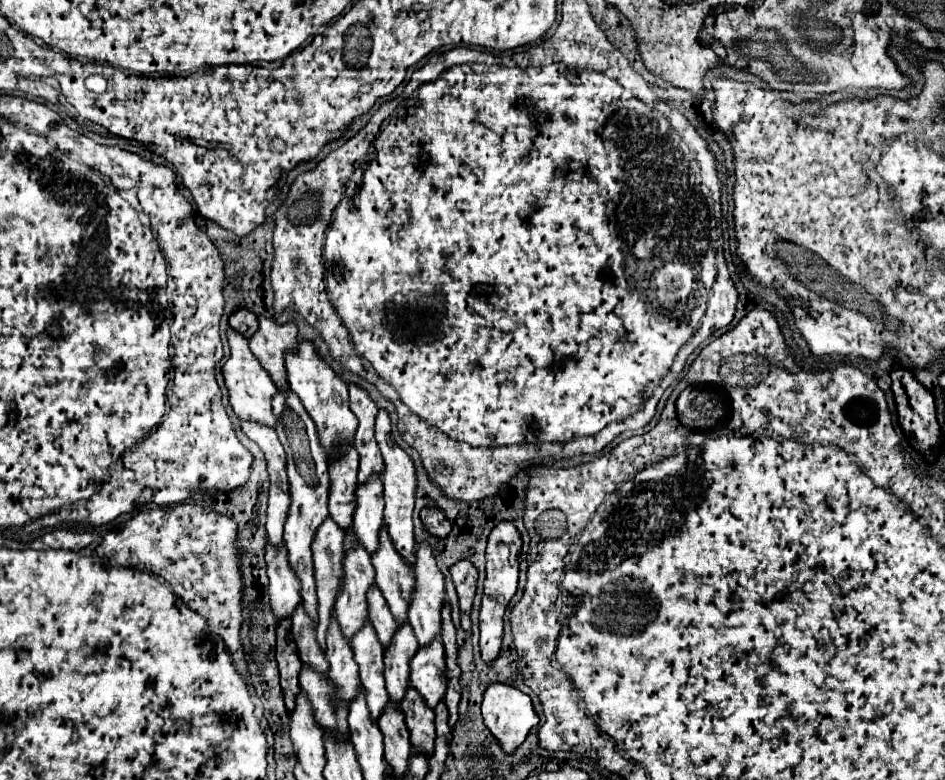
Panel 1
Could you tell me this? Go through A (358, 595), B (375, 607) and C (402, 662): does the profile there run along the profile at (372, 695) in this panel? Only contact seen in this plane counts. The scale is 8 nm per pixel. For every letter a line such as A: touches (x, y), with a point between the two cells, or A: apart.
A: touches (358, 630)
B: touches (375, 634)
C: touches (384, 677)

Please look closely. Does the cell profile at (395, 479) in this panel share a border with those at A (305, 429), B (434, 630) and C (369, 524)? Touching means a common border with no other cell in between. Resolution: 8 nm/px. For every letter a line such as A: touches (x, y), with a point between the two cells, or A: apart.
A: apart
B: touches (414, 555)
C: touches (383, 500)

